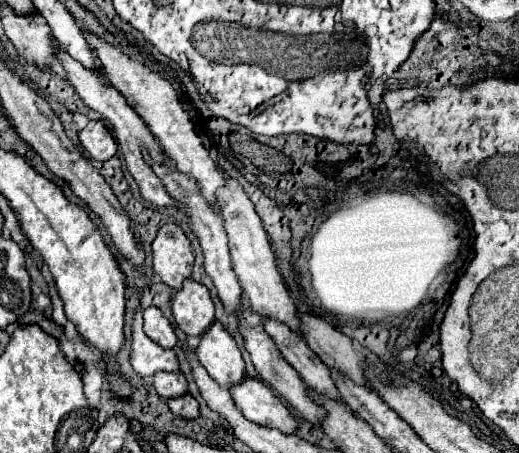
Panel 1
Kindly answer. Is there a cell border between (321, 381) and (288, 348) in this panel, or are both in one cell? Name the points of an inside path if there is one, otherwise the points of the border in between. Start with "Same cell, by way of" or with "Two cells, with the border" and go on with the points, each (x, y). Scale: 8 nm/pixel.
Same cell, by way of (295, 349)

